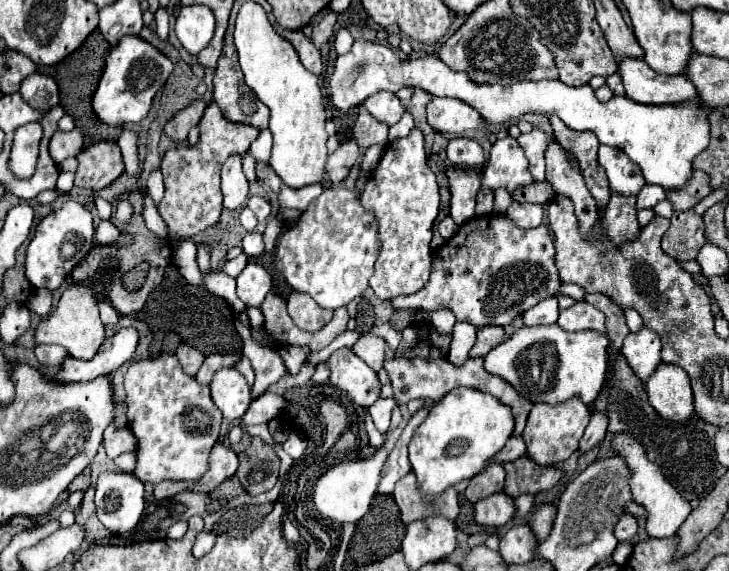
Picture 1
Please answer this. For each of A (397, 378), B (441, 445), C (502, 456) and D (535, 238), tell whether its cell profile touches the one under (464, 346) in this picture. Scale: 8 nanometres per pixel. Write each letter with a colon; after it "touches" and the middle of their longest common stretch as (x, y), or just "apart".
A: touches (455, 365)
B: apart
C: apart
D: touches (468, 322)

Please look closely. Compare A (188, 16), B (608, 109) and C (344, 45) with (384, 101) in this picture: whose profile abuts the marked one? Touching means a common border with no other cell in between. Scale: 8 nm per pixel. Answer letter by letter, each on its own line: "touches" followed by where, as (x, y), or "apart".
A: apart
B: touches (376, 92)
C: apart

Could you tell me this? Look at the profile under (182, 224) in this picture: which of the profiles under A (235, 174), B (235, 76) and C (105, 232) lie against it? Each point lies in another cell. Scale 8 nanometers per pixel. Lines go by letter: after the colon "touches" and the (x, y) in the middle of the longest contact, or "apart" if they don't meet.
A: touches (220, 177)
B: touches (232, 120)
C: apart

